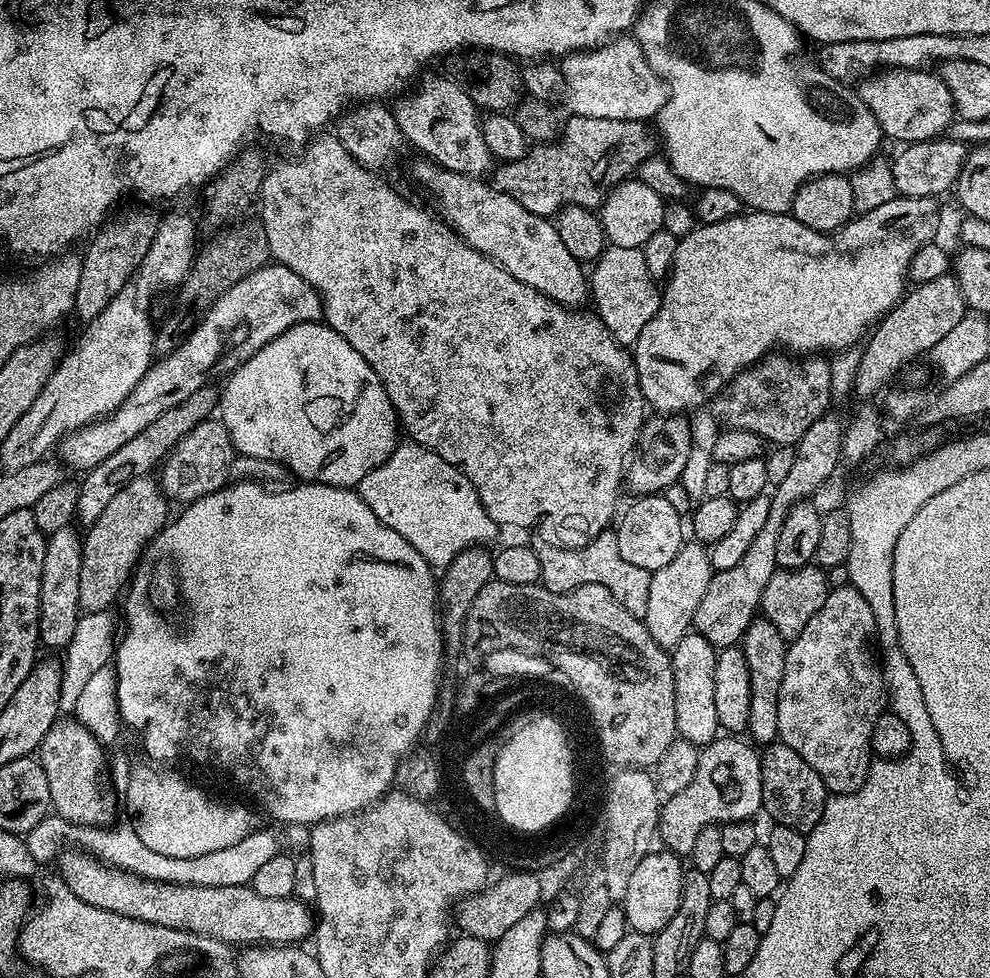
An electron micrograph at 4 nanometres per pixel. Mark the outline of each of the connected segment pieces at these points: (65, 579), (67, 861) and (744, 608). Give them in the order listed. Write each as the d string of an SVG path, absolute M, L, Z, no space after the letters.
M72 528L52 532L45 541L42 581L39 583L39 630L43 647L66 648L80 617L80 576L83 560L81 535Z
M83 850L61 851L59 879L82 902L126 918L138 918L187 932L197 932L233 946L296 946L314 932L314 912L303 900L262 898L247 884L238 886L182 886L159 884L122 869L109 867Z
M825 414L802 434L800 441L794 445L796 457L792 469L786 473L786 478L771 489L770 518L766 518L761 532L754 538L754 546L746 550L742 562L738 566L730 566L730 570L712 573L710 586L706 586L706 594L698 605L695 631L706 638L718 650L721 648L735 648L741 643L750 626L750 622L757 619L760 612L760 599L766 590L766 582L777 572L774 554L778 551L778 534L782 531L782 522L786 522L786 514L794 505L808 502L812 495L831 478L836 467L842 464L844 451L845 421L839 420L833 414Z

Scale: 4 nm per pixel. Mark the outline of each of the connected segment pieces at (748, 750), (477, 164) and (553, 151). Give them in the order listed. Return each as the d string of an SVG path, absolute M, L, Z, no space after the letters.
M724 734L700 748L698 770L694 782L678 794L667 797L660 810L659 839L665 840L667 851L675 852L681 858L688 858L697 841L698 834L711 824L722 825L739 820L752 820L755 812L762 808L762 770L760 769L761 753L747 739Z
M440 76L422 80L419 81L421 84L416 96L405 95L400 98L405 100L397 99L397 104L394 104L394 115L405 141L413 144L421 157L446 171L483 177L493 167L494 159L483 141L482 116L470 94L464 89L463 83L456 81L455 84Z
M575 114L567 118L562 124L562 138L541 143L517 160L501 163L500 169L497 167L490 176L498 191L514 198L526 210L547 218L555 217L568 204L599 209L613 187L635 177L642 162L658 148L653 129L643 120L586 118Z

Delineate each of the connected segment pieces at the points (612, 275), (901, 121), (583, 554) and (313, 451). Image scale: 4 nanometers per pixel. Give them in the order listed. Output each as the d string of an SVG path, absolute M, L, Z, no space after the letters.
M607 245L601 255L593 263L593 270L589 273L588 283L589 291L593 300L594 311L599 316L600 321L607 326L610 334L616 339L617 344L632 346L643 337L646 322L650 322L650 318L656 316L656 311L660 309L661 291L654 290L654 281L646 267L646 258L643 248L624 247Z
M885 68L859 81L858 95L874 114L881 133L887 139L904 140L900 142L905 145L943 137L956 116L956 103L946 90L946 82L932 70Z
M609 530L598 534L586 546L577 548L559 548L556 544L535 545L538 554L538 566L540 567L540 584L551 592L574 592L578 586L606 586L610 594L630 614L643 617L646 614L646 602L650 595L651 572L642 570L642 566L633 566L622 558L622 553L618 550L618 538L615 531Z
M327 322L294 326L290 330L278 334L278 338L274 338L266 346L262 346L262 350L258 350L258 354L254 354L249 360L242 362L242 366L235 368L223 381L218 416L223 420L232 439L232 447L239 455L278 462L300 482L350 489L359 486L362 478L366 478L366 474L370 474L370 470L382 466L382 462L386 462L386 458L390 458L390 454L396 449L398 443L396 435L401 435L402 432L401 425L396 419L394 406L386 394L386 386L382 386L378 374L374 374L370 362L366 362L366 358L362 358L362 354L358 354L358 350L354 350L354 346L350 346L350 342L346 342L346 338L342 338L342 334L338 334Z

